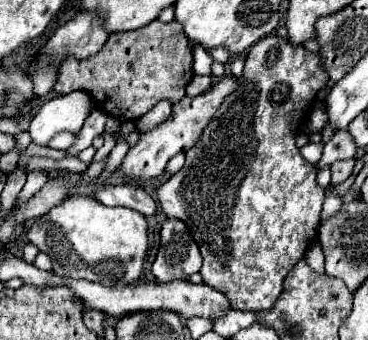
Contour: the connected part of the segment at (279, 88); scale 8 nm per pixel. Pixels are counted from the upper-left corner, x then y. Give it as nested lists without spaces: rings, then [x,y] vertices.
[[[270,34],[270,36],[264,36],[258,44],[254,44],[254,48],[250,48],[248,56],[246,56],[246,66],[244,66],[244,72],[242,72],[242,80],[236,88],[236,92],[228,94],[224,98],[224,102],[220,104],[220,108],[216,110],[216,114],[210,118],[208,126],[204,128],[200,140],[186,152],[186,164],[182,166],[182,170],[178,174],[174,174],[166,184],[160,186],[158,190],[158,200],[162,204],[162,210],[166,212],[168,218],[178,218],[182,220],[192,238],[196,240],[198,248],[200,249],[201,256],[203,258],[202,268],[200,268],[200,274],[204,278],[206,284],[210,284],[212,288],[224,292],[228,298],[230,298],[230,304],[234,310],[254,310],[254,312],[262,312],[262,310],[268,310],[274,306],[274,302],[278,300],[280,292],[282,292],[282,284],[284,284],[284,278],[286,274],[292,270],[292,266],[304,256],[306,248],[308,248],[308,242],[316,236],[316,230],[318,230],[318,224],[320,224],[320,210],[322,210],[322,202],[324,202],[324,188],[320,188],[316,184],[316,168],[312,164],[308,164],[302,154],[298,152],[298,146],[294,144],[294,136],[298,132],[296,126],[304,124],[304,118],[302,116],[312,98],[316,96],[316,92],[320,88],[326,86],[328,78],[326,78],[326,72],[320,64],[320,56],[318,54],[312,54],[308,52],[304,46],[294,46],[292,42],[276,36],[276,34]]]

